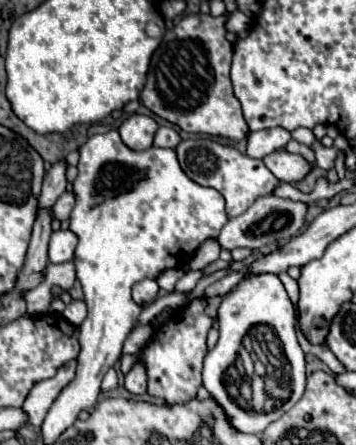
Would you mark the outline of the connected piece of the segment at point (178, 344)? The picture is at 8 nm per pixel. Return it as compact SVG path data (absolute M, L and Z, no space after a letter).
M224 296L196 298L188 306L176 310L152 336L152 340L136 354L124 354L120 364L122 372L128 374L134 364L142 362L148 376L148 394L164 400L166 406L188 404L196 398L198 388L202 386L202 362L206 356L206 334L218 318L218 308Z

